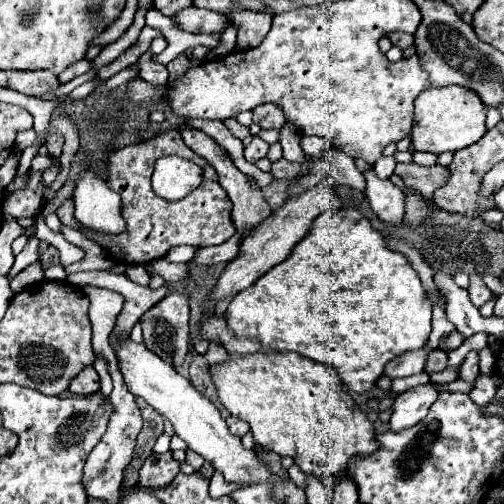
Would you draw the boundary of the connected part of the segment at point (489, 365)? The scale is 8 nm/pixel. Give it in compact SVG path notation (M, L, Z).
M490 347L483 348L478 351L479 355L479 371L484 375L492 375L496 363L496 357L492 354Z

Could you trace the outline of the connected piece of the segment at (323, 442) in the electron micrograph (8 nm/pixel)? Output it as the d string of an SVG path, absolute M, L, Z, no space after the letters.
M278 351L278 353L250 353L250 355L238 355L238 357L236 357L236 353L228 353L226 361L212 365L210 371L208 371L208 375L210 375L210 379L212 379L214 387L216 387L216 393L218 393L220 403L222 403L234 417L244 419L246 423L250 423L250 431L252 431L252 435L256 437L254 441L256 441L258 445L262 445L262 447L266 447L266 449L270 449L270 451L282 455L282 457L284 457L284 455L292 457L294 463L296 463L304 473L312 473L312 475L316 475L316 477L322 477L322 475L332 475L332 477L346 475L348 461L350 461L354 455L368 455L368 453L372 453L372 451L376 449L372 423L366 419L366 413L356 407L356 403L354 403L354 399L350 397L350 393L342 389L342 381L340 381L340 377L338 377L336 369L330 367L330 365L320 365L320 363L316 363L316 361L310 361L310 359L302 357L302 355L298 355L298 353L280 353L280 351Z

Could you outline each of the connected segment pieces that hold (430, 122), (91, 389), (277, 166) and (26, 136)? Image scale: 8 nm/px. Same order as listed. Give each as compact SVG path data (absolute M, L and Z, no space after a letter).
M458 85L448 87L430 87L422 91L414 101L414 125L410 131L412 149L414 151L430 151L430 153L444 153L444 151L458 151L472 143L476 143L486 131L486 107L472 93L470 89L460 89Z
M86 365L70 383L70 391L76 395L90 395L96 393L98 389L100 389L100 381L92 365Z
M278 159L276 163L272 163L272 177L274 179L294 179L300 171L302 171L302 163L292 163L286 159Z
M33 128L28 131L20 131L16 133L15 145L20 151L24 151L27 147L35 144L39 139L39 135Z

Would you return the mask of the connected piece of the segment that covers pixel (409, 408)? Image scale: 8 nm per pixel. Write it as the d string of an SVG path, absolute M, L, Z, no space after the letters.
M420 385L400 393L392 405L390 431L398 433L408 427L414 427L428 413L436 397L438 397L438 391L432 385Z

